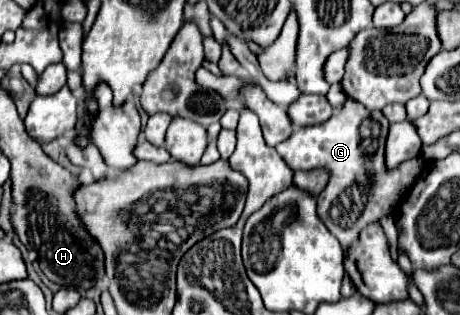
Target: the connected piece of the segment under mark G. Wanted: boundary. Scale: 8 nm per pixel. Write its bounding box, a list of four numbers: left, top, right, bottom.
[275,99,425,251]

